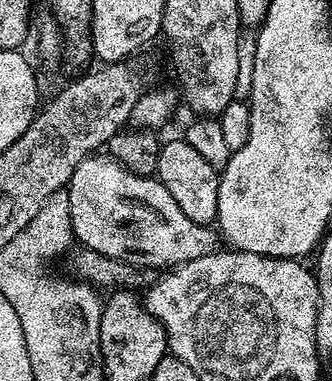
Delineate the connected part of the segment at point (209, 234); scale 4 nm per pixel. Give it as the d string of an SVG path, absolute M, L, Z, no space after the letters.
M97 152L86 156L67 184L70 221L75 239L85 248L147 270L171 268L206 257L220 244L219 233L209 225L192 222L164 184L155 177L136 175L110 155Z

